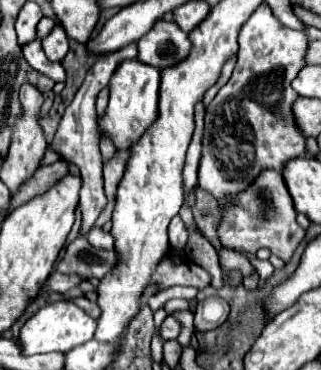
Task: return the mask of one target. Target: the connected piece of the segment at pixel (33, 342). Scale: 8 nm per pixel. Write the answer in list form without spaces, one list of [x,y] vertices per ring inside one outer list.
[[[57,300],[41,308],[33,318],[27,320],[27,324],[21,330],[19,342],[23,346],[23,354],[41,354],[41,352],[69,352],[75,346],[81,346],[83,342],[89,342],[95,334],[97,322],[81,310],[73,300]]]

